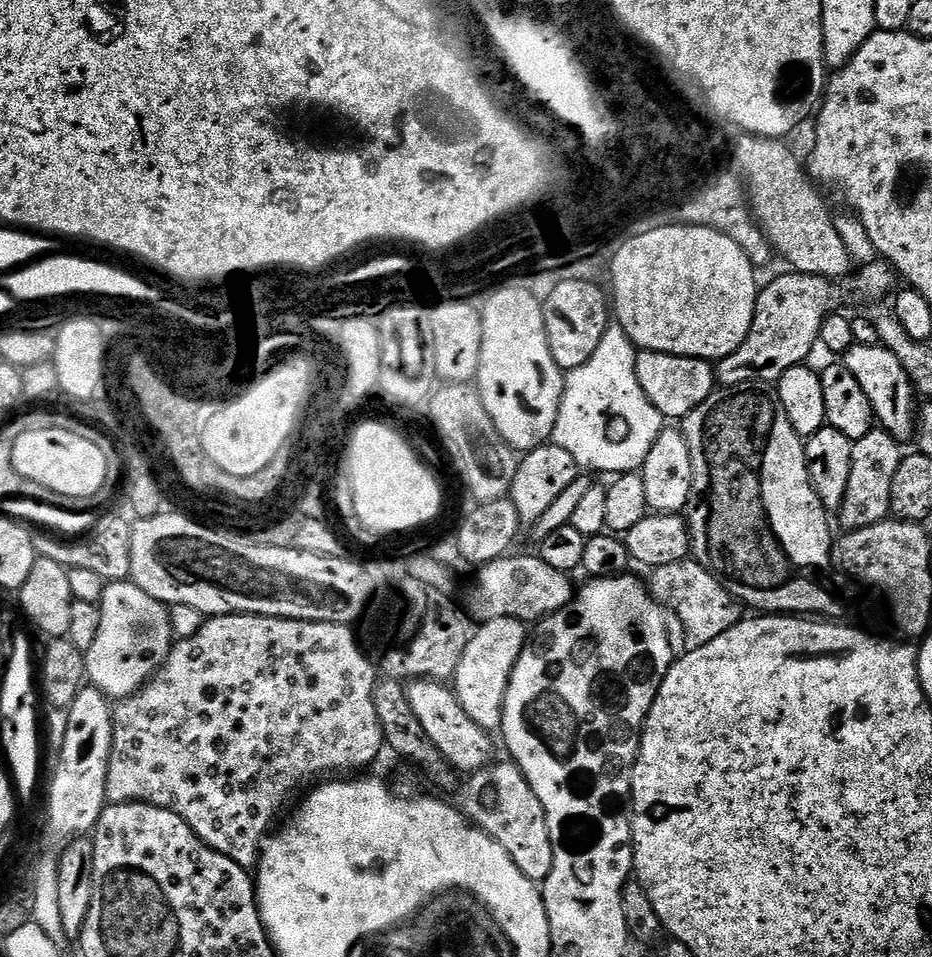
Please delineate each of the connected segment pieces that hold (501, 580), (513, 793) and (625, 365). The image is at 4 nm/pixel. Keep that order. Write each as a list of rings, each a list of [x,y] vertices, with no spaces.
[[[507,554],[475,569],[476,581],[468,588],[466,611],[473,621],[485,624],[494,618],[521,620],[535,626],[547,616],[554,615],[572,601],[573,577],[562,570],[554,570],[539,554],[514,556]]]
[[[496,762],[487,768],[477,769],[467,779],[469,782],[462,808],[465,815],[499,842],[519,869],[538,884],[553,869],[553,846],[545,808],[520,768],[514,762],[507,763]]]
[[[609,326],[590,362],[567,373],[552,440],[589,473],[623,474],[642,469],[650,446],[654,446],[658,434],[666,427],[664,417],[650,402],[638,380],[637,351],[621,328]]]

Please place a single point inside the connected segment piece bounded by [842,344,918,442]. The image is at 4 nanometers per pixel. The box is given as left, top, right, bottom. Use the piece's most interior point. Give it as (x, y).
(893, 396)

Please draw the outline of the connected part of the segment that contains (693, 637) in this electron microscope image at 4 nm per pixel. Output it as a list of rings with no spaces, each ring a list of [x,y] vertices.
[[[689,558],[682,562],[670,562],[651,573],[650,591],[661,604],[670,609],[675,619],[676,616],[680,619],[680,628],[684,631],[683,647],[688,650],[706,646],[706,642],[714,642],[718,634],[726,634],[726,630],[730,630],[746,616],[741,601],[733,593],[733,597],[728,593],[729,585],[707,563],[704,564],[699,564],[696,558]]]

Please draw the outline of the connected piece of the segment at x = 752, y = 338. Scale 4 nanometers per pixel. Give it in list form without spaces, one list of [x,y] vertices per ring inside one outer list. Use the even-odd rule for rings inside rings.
[[[788,270],[785,276],[770,281],[765,288],[763,285],[756,298],[754,322],[750,326],[750,334],[746,342],[742,342],[742,346],[734,354],[719,361],[719,383],[731,386],[749,382],[776,382],[782,374],[786,374],[786,370],[805,363],[809,359],[807,356],[811,354],[812,347],[817,347],[824,321],[839,309],[836,307],[840,304],[840,288],[836,284],[839,283],[833,282],[826,276]]]

